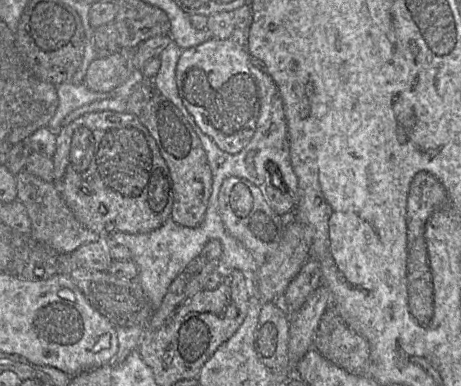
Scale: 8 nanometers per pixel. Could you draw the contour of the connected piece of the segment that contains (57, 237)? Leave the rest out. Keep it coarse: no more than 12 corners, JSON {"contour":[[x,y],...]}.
{"contour":[[22,169],[17,199],[30,237],[71,254],[101,236],[74,216],[52,182]]}

